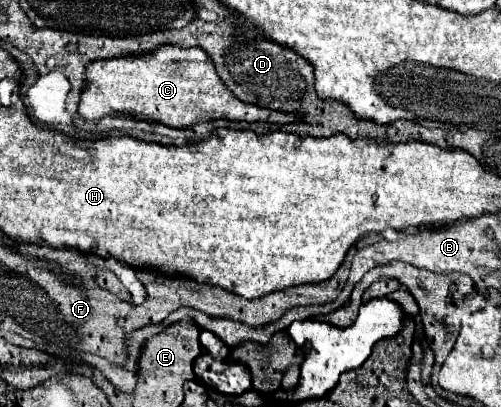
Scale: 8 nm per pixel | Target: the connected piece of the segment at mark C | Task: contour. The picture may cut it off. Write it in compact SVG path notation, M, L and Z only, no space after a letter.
M160 45L154 51L146 51L140 55L124 55L124 57L114 57L114 59L100 59L92 61L86 65L86 83L80 93L80 103L78 103L78 115L86 121L100 121L104 117L132 117L132 119L148 119L156 123L164 123L168 127L178 127L178 129L188 129L196 123L204 121L218 121L218 119L228 119L228 121L270 121L278 125L286 123L296 123L302 121L304 117L300 113L282 113L282 111L272 111L264 109L252 103L240 101L220 79L216 73L212 59L208 53L204 53L200 47L178 47L178 45Z

